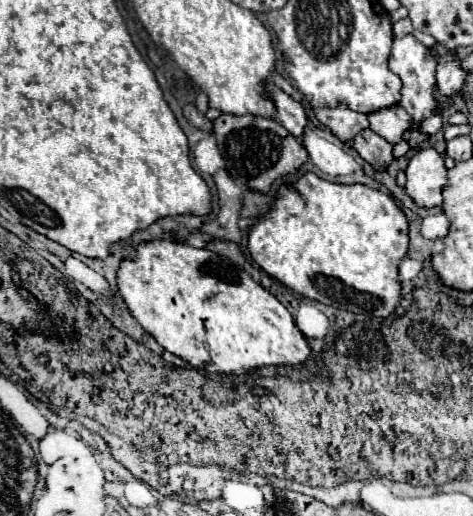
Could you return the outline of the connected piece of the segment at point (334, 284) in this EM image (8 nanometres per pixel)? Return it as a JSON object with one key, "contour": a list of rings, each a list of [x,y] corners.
{"contour":[[[306,173],[294,185],[282,185],[280,187],[280,197],[274,201],[272,209],[268,211],[268,215],[258,219],[256,225],[252,227],[252,231],[248,235],[248,249],[250,249],[252,259],[270,277],[278,279],[280,283],[284,283],[286,287],[294,289],[296,293],[300,293],[300,295],[304,295],[308,299],[320,301],[324,305],[332,305],[332,307],[350,311],[350,313],[360,313],[360,315],[368,315],[368,317],[386,319],[386,317],[390,317],[396,311],[396,307],[400,305],[400,299],[402,299],[402,283],[398,279],[398,265],[406,257],[406,251],[408,251],[408,219],[402,213],[402,209],[396,205],[396,201],[390,195],[382,193],[382,191],[370,189],[366,185],[340,185],[340,183],[332,183],[332,181],[320,179],[316,173]]]}

